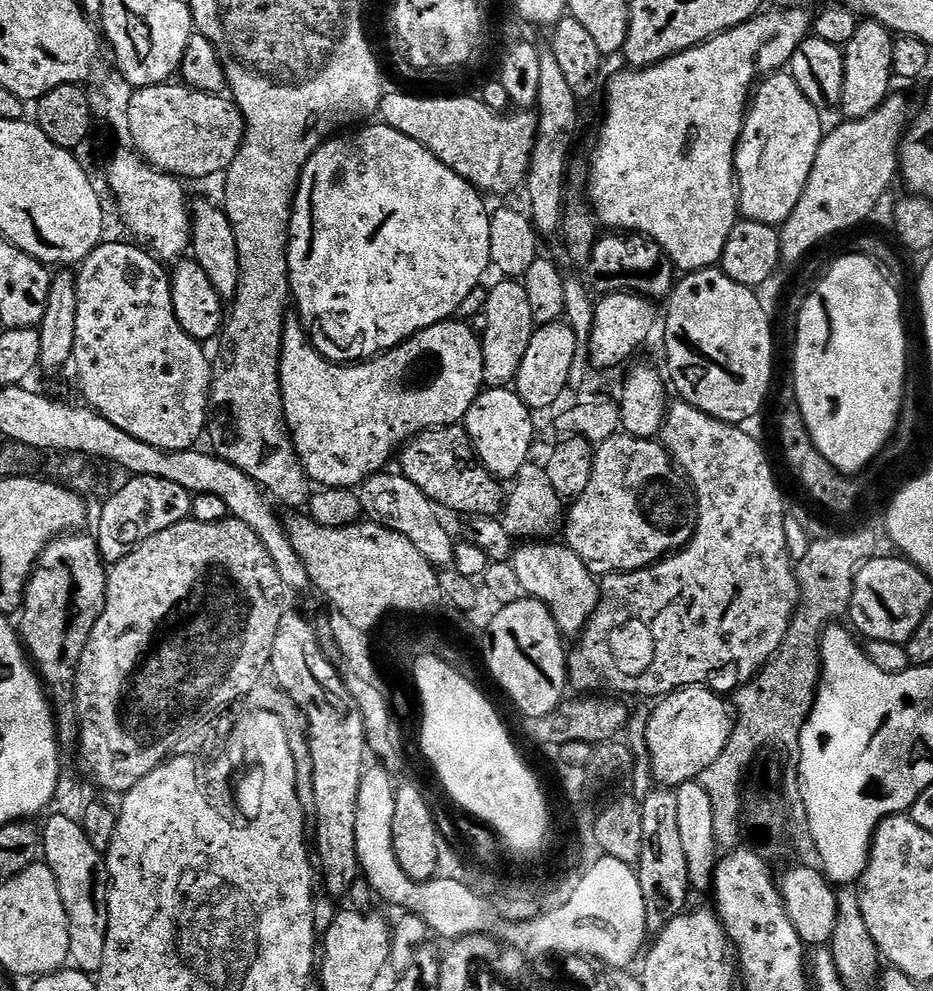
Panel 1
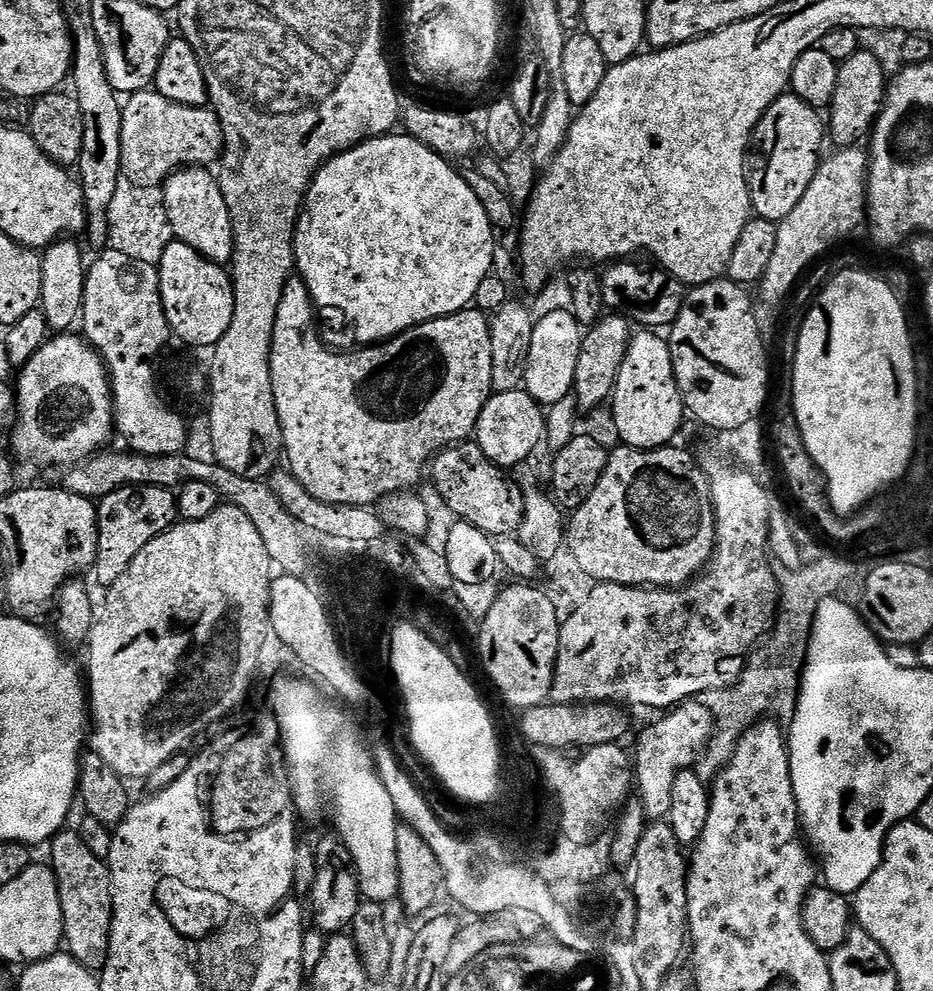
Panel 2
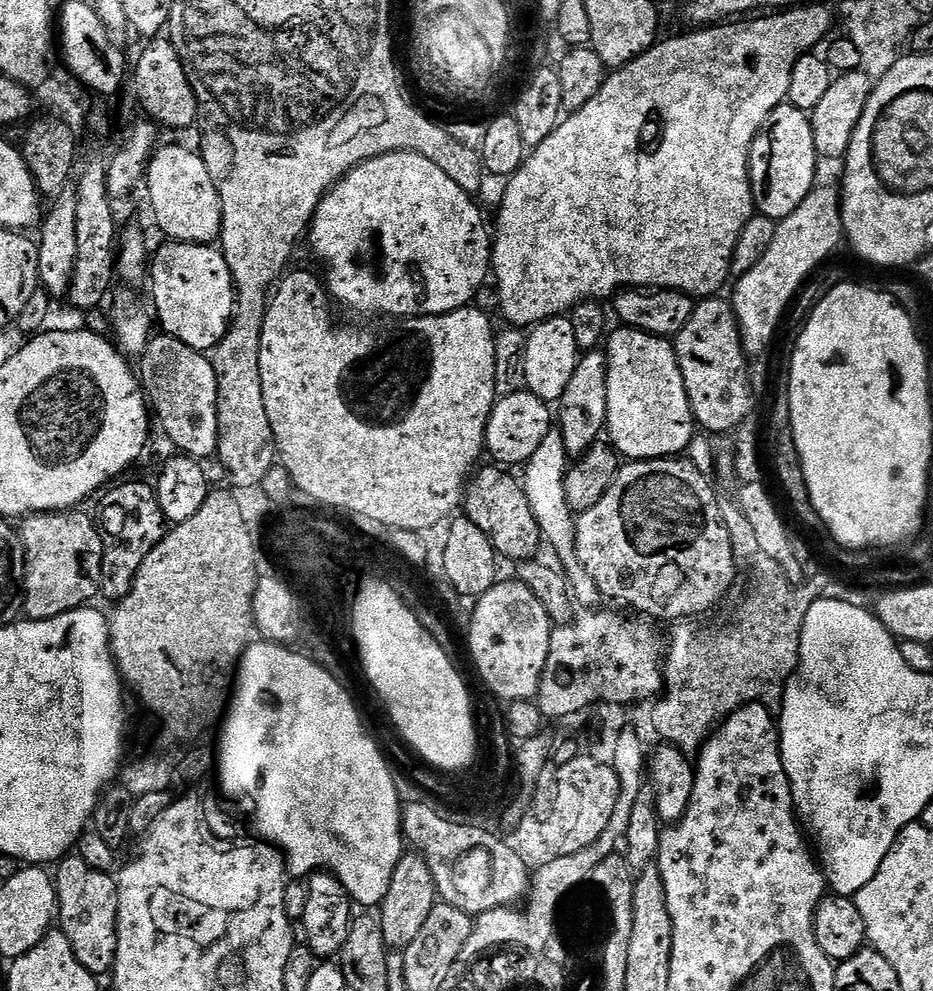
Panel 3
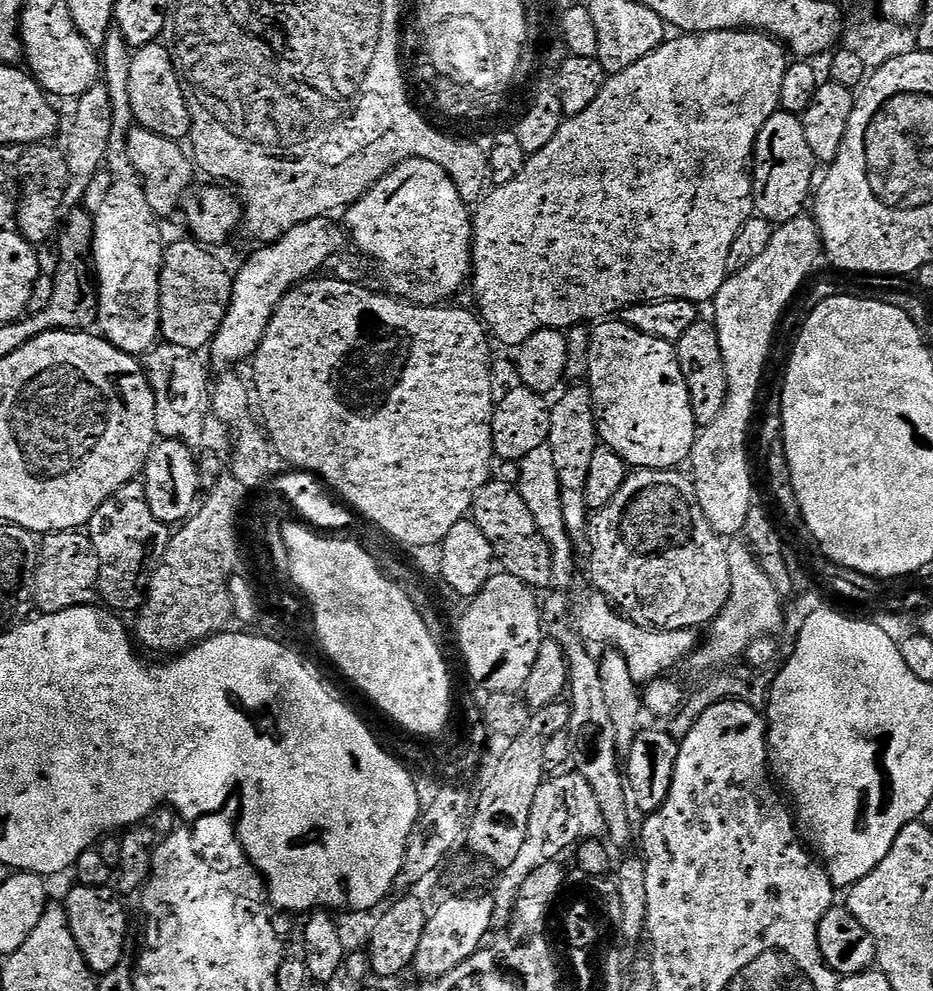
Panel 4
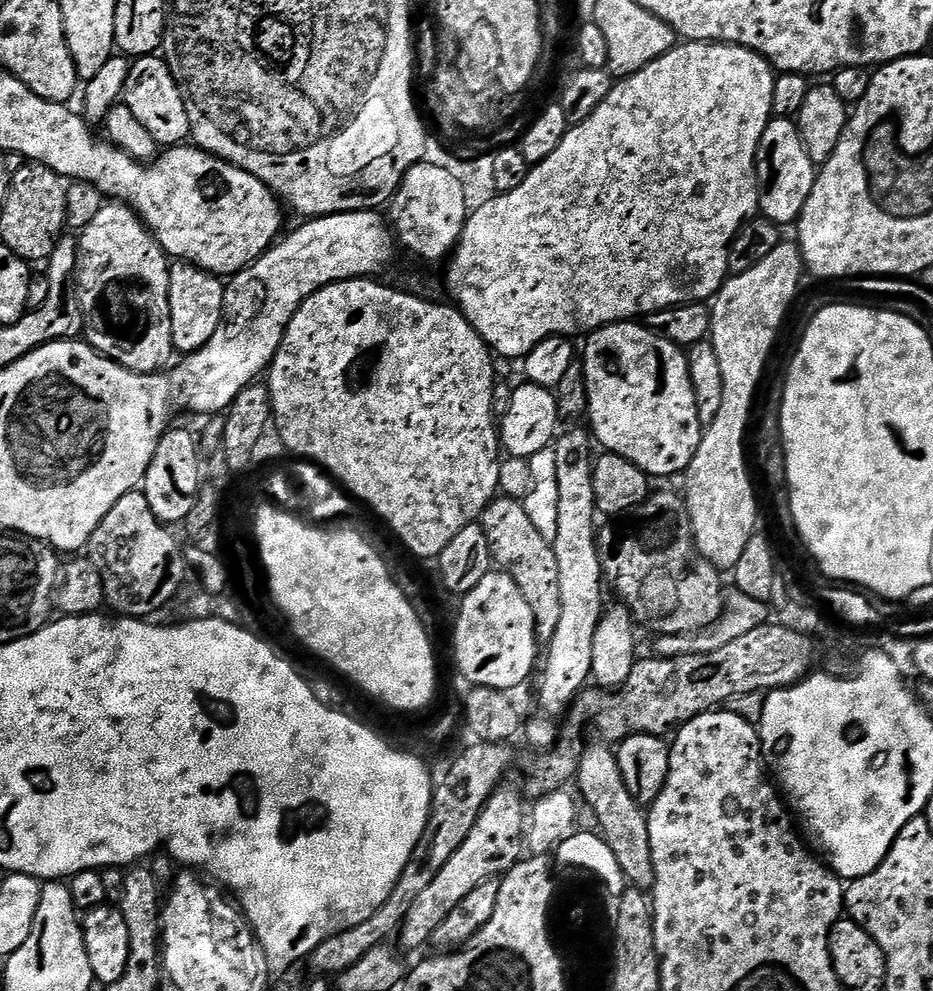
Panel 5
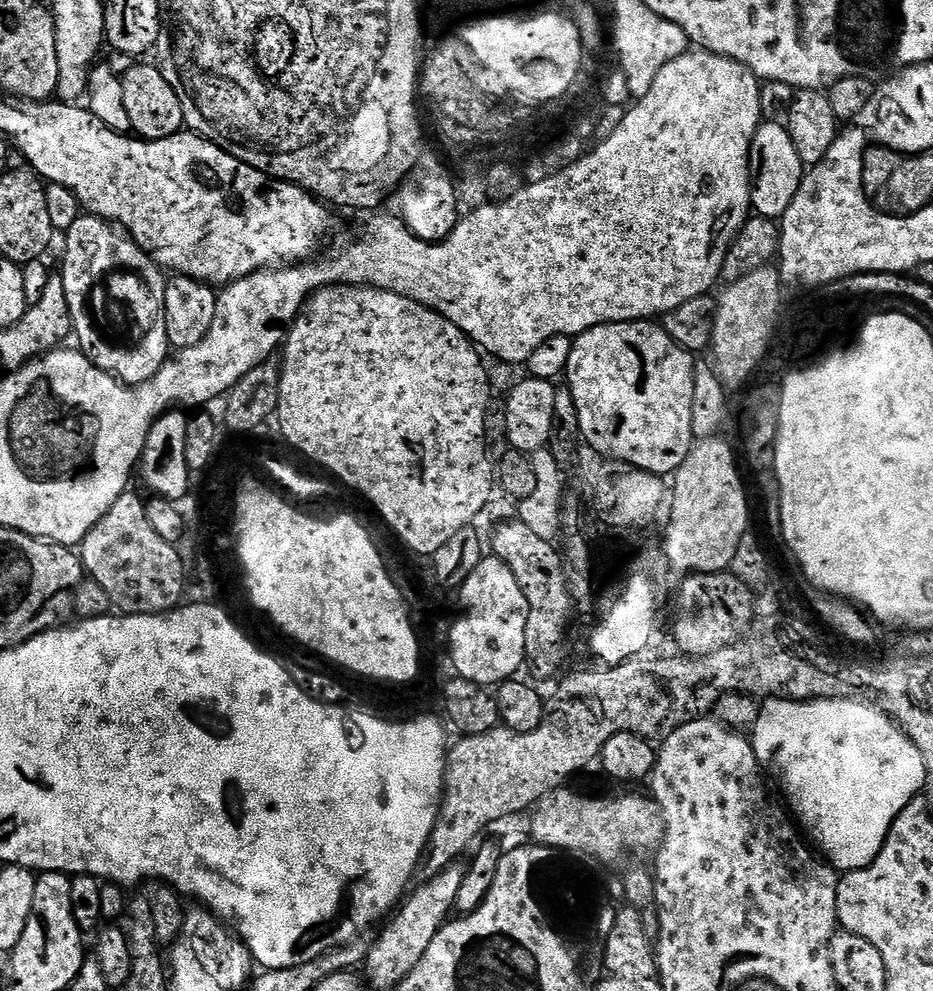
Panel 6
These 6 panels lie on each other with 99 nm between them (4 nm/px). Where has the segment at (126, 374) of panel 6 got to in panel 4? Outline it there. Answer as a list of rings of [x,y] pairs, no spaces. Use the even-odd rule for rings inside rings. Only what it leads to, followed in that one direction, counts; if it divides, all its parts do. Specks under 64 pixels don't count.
[[[119,30],[108,33],[102,49],[102,83],[108,88],[110,104],[113,106],[113,126],[111,129],[109,152],[106,161],[107,171],[112,173],[113,186],[106,199],[106,206],[95,216],[96,233],[90,257],[94,265],[94,283],[98,298],[98,314],[96,323],[99,335],[109,340],[118,350],[137,358],[143,357],[157,346],[160,334],[160,268],[164,265],[166,239],[160,233],[161,221],[150,210],[150,202],[146,202],[144,184],[140,181],[138,170],[134,170],[134,162],[128,157],[128,132],[134,127],[130,110],[130,62],[133,49],[128,47],[123,34]]]

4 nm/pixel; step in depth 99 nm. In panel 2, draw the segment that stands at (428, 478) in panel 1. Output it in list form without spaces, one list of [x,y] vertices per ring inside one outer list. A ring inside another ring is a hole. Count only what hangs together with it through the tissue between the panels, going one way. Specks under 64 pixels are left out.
[[[454,444],[437,452],[430,464],[432,484],[456,520],[465,520],[487,536],[512,538],[519,533],[524,520],[526,492],[519,487],[503,468],[486,458],[479,444]]]

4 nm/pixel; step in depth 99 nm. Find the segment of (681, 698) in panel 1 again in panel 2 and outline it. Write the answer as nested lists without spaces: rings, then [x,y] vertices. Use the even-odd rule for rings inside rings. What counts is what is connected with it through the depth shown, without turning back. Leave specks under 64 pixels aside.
[[[693,698],[675,708],[665,711],[661,720],[656,720],[636,740],[634,748],[634,788],[645,806],[647,819],[664,822],[672,809],[674,780],[678,774],[695,769],[696,761],[708,749],[716,721],[710,710],[699,699]]]

